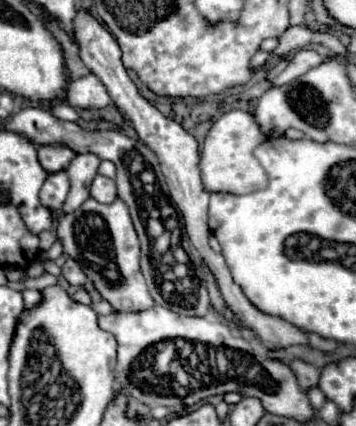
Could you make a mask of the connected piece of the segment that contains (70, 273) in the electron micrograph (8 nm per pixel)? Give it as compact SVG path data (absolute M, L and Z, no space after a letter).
M66 259L66 263L62 265L62 277L70 285L84 285L86 283L86 275L82 275L82 269L78 267L78 263L74 263L74 259Z

